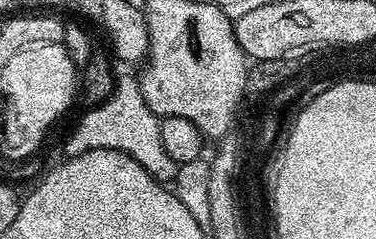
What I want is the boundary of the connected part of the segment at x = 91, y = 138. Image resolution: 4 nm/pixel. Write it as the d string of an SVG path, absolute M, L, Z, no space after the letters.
M118 70L111 97L107 97L107 101L98 107L88 108L84 113L86 115L74 125L65 143L69 155L87 153L91 149L115 149L139 161L139 165L143 165L143 169L147 169L147 173L151 173L151 177L160 183L169 185L174 182L179 164L171 161L167 149L163 149L163 141L159 138L161 119L153 112L151 105L147 105L143 98L141 80L134 72L132 75L129 71Z

